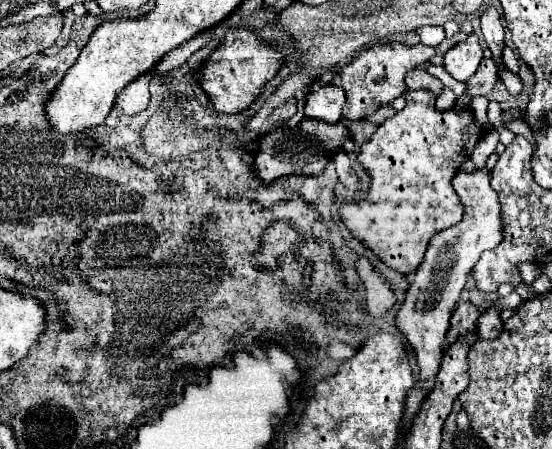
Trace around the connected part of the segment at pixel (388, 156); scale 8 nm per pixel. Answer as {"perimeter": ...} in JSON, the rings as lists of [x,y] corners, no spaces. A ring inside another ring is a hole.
{"perimeter":[[[406,90],[406,98],[408,98],[406,108],[388,118],[372,134],[372,138],[366,144],[362,144],[362,154],[358,156],[358,160],[364,168],[368,168],[372,176],[366,200],[360,200],[356,204],[344,204],[340,208],[340,216],[344,224],[352,230],[352,234],[360,238],[364,244],[368,244],[368,248],[374,250],[374,254],[382,262],[402,272],[404,276],[420,266],[428,242],[434,234],[462,220],[462,206],[450,182],[456,176],[460,164],[470,158],[474,144],[482,138],[480,122],[472,118],[470,110],[452,108],[448,112],[438,112],[434,106],[436,96],[426,90]]]}

